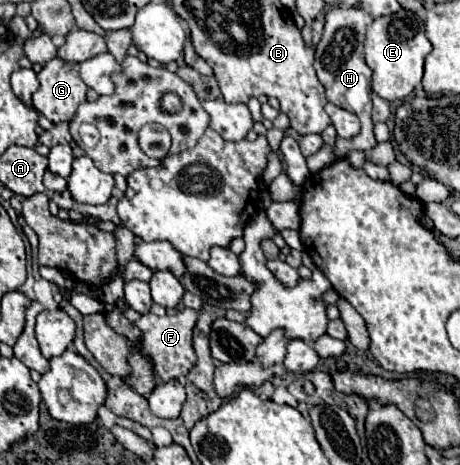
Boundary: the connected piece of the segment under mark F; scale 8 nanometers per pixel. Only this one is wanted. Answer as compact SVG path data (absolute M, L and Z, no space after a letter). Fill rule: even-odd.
M185 308L183 312L165 314L165 316L155 316L153 312L147 312L139 320L133 322L141 332L139 350L143 352L145 358L149 358L153 362L153 372L155 372L157 384L163 384L163 382L175 380L179 376L185 376L193 368L197 356L193 352L191 336L193 336L193 328L197 324L197 316L199 316L199 312L193 312L191 308Z

